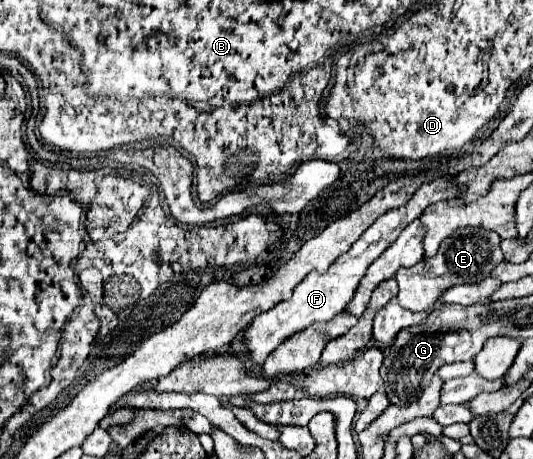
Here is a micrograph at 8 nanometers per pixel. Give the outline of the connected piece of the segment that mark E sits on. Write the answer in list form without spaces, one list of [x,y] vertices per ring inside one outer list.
[[[475,227],[457,229],[453,235],[449,235],[447,239],[441,241],[435,257],[423,259],[411,269],[401,267],[397,271],[397,275],[395,275],[395,279],[399,283],[397,301],[401,303],[401,307],[411,309],[411,311],[431,311],[433,305],[441,299],[443,291],[455,287],[455,285],[461,285],[461,283],[483,281],[485,277],[489,277],[493,267],[503,261],[499,241],[501,241],[499,235],[493,231],[487,231],[487,229],[475,229]]]

